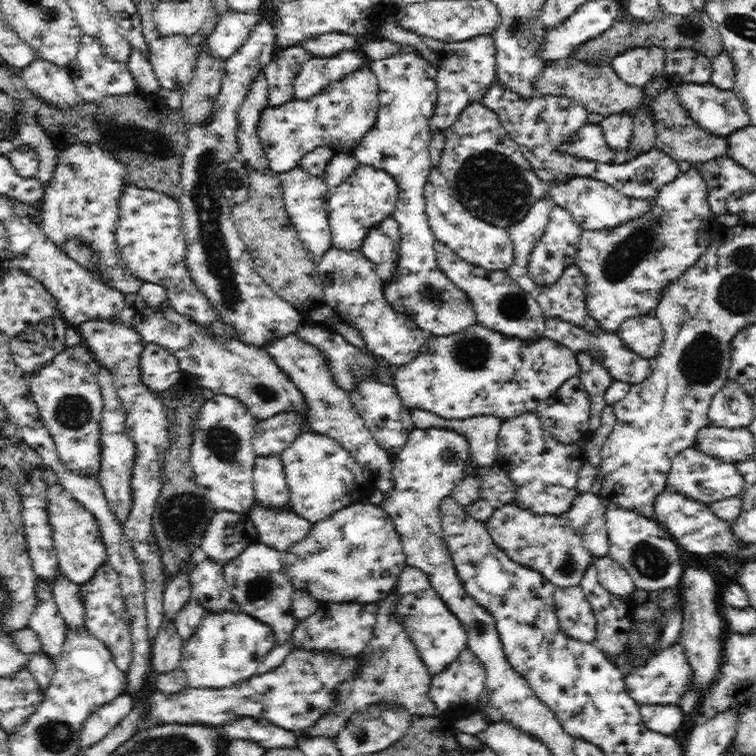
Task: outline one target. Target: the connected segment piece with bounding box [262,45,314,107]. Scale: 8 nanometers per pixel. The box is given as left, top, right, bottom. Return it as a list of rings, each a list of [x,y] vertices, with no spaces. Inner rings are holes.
[[[300,45],[280,49],[276,56],[263,68],[267,80],[267,99],[270,107],[290,102],[293,95],[293,82],[299,67],[312,53],[306,52]]]

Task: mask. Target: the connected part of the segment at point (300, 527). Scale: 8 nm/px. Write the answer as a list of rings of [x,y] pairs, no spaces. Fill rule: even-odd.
[[[257,500],[248,514],[256,524],[259,542],[281,553],[306,538],[313,527],[310,521],[296,515],[289,508],[264,508]]]

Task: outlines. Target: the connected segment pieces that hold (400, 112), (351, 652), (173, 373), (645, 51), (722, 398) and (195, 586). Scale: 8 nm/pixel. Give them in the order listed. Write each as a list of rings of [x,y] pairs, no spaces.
[[[405,45],[382,60],[368,62],[368,65],[377,75],[380,108],[376,125],[352,153],[360,164],[388,171],[397,182],[400,196],[392,217],[401,227],[401,260],[397,280],[388,286],[383,284],[384,297],[395,312],[411,312],[408,318],[428,334],[456,334],[476,325],[477,316],[473,300],[438,267],[436,239],[430,229],[423,194],[433,167],[429,153],[430,122],[437,106],[438,68],[421,57],[415,48]]]
[[[320,603],[317,611],[299,621],[292,632],[294,649],[334,651],[340,657],[360,655],[373,637],[376,626],[377,603]]]
[[[148,343],[139,362],[143,384],[156,393],[175,386],[181,378],[178,359],[160,345]]]
[[[636,47],[618,54],[611,61],[614,72],[630,86],[644,87],[656,75],[665,76],[667,49],[660,47]]]
[[[728,381],[720,393],[713,396],[708,412],[709,421],[713,425],[726,428],[747,427],[754,418],[753,397],[742,390],[736,382]]]
[[[208,558],[194,562],[189,572],[191,598],[200,603],[207,612],[236,611],[237,606],[232,600],[230,586],[223,575],[223,565]]]

